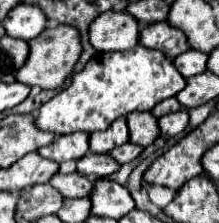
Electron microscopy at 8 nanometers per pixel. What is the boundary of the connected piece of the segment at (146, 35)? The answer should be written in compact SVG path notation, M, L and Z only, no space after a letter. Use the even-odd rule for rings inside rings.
M166 21L164 23L152 23L152 25L146 25L142 31L140 31L140 43L144 47L150 47L150 49L158 49L162 51L166 57L174 59L176 55L184 53L188 47L188 41L186 41L186 35L180 31L180 29L174 29L170 27ZM168 39L176 39L176 47L172 49L166 49L164 43Z

